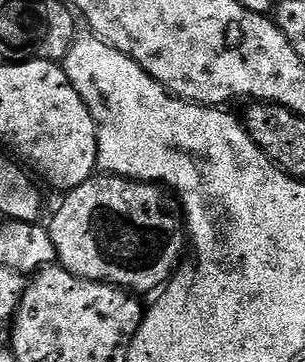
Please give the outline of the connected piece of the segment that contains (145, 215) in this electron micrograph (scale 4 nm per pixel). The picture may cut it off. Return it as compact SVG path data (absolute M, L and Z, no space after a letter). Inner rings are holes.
M92 175L88 181L81 183L81 187L70 190L66 194L67 197L59 205L59 210L52 215L49 220L49 228L51 238L53 239L53 247L58 264L68 269L73 275L77 275L86 281L100 281L106 285L117 285L121 289L126 289L135 295L144 295L143 293L154 294L156 291L162 290L163 286L171 280L176 269L179 268L184 256L185 250L189 245L189 238L185 228L185 221L181 213L181 205L178 200L164 186L149 181L133 181L130 177L113 177L110 175Z

